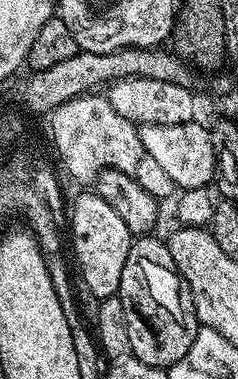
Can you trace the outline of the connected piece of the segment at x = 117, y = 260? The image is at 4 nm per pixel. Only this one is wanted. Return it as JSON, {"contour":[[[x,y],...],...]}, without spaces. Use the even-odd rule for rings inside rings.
{"contour":[[[95,191],[79,194],[74,199],[73,205],[71,201],[71,211],[72,207],[73,214],[69,217],[69,229],[73,232],[73,253],[77,256],[78,267],[76,268],[79,274],[87,281],[92,294],[97,298],[118,296],[117,288],[123,275],[123,263],[127,263],[127,251],[131,244],[131,235],[127,231],[127,226],[124,225],[123,219],[119,219],[119,215],[115,215],[114,209],[104,199],[99,199]]]}

